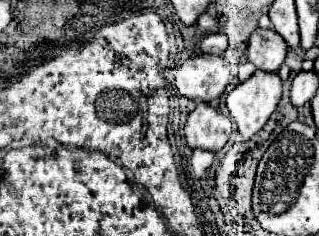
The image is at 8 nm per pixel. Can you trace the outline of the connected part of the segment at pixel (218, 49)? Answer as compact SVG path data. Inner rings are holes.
M216 33L216 35L208 35L202 39L202 53L212 53L212 55L222 55L226 51L226 45L228 45L228 39L226 35L222 33Z

